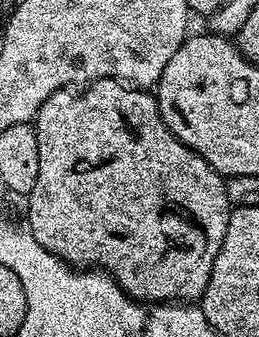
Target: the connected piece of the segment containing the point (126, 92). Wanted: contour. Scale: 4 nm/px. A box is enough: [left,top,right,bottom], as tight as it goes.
[27,80,231,304]

